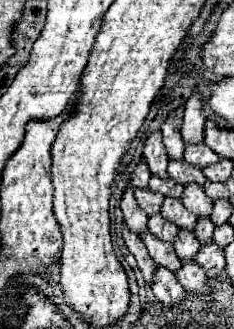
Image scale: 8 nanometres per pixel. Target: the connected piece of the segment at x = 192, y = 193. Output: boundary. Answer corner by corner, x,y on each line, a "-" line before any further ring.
188,184
182,194
182,204
188,212
196,214
198,218
206,218
212,212
212,200
204,194
204,188
200,184

